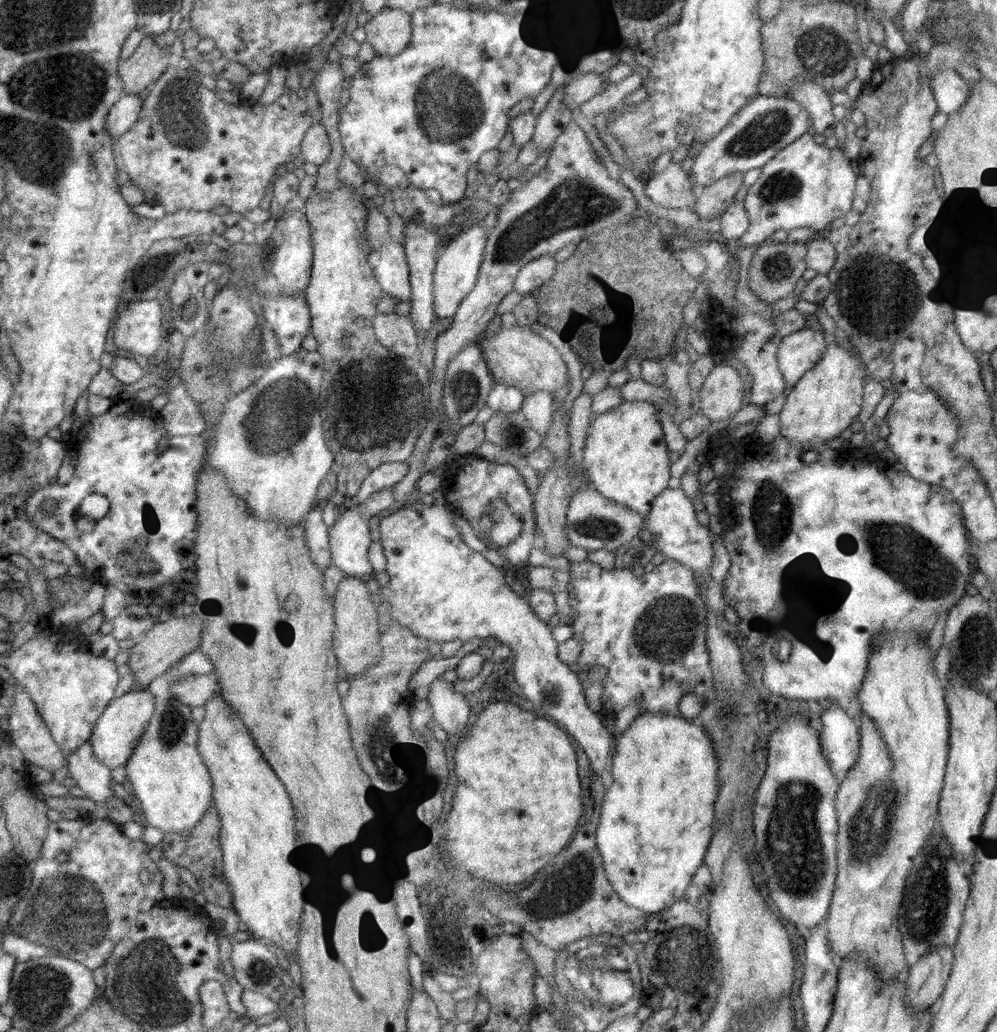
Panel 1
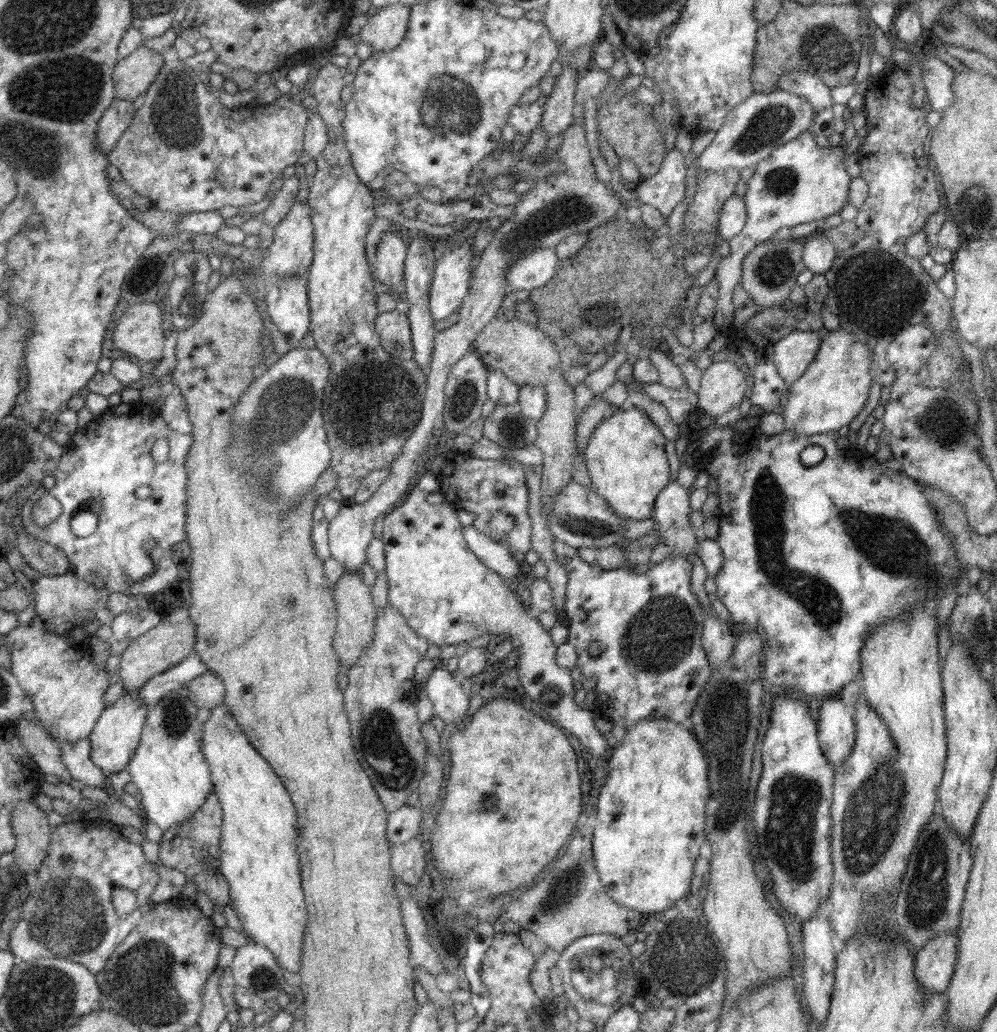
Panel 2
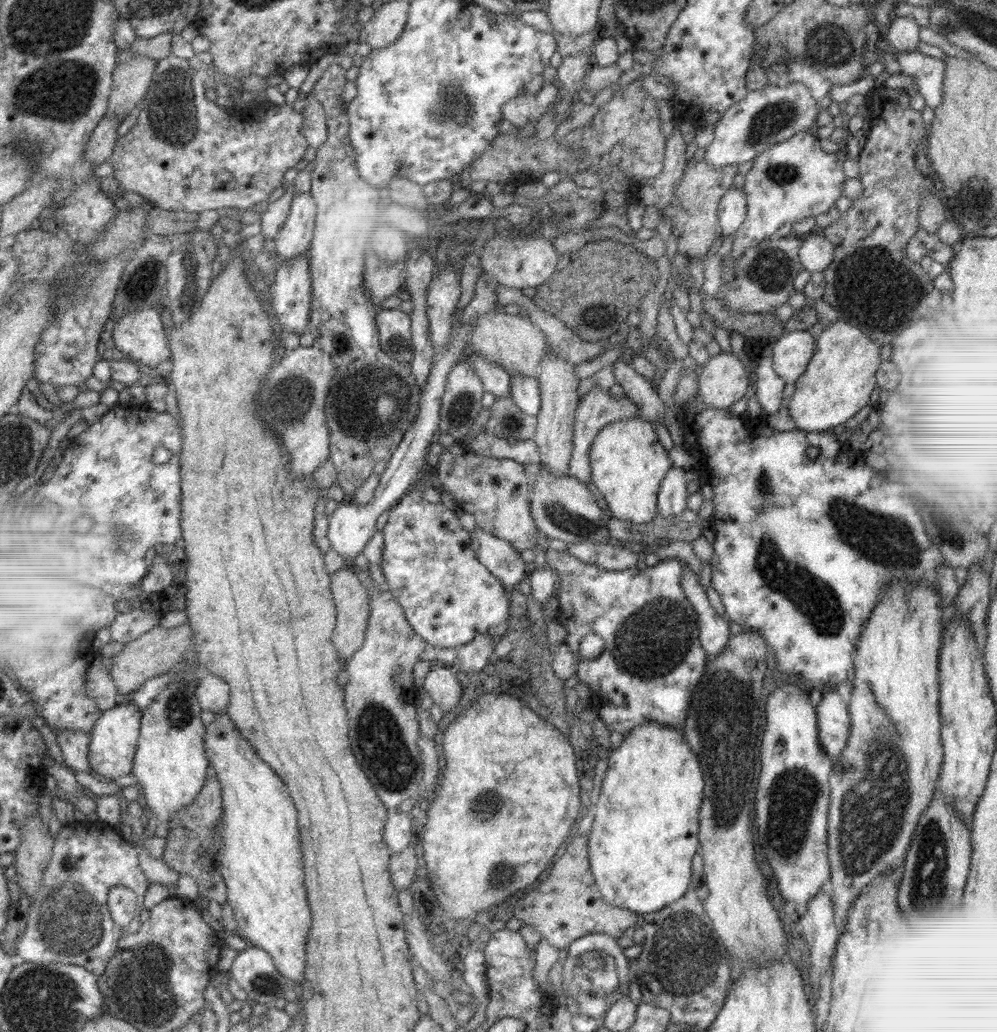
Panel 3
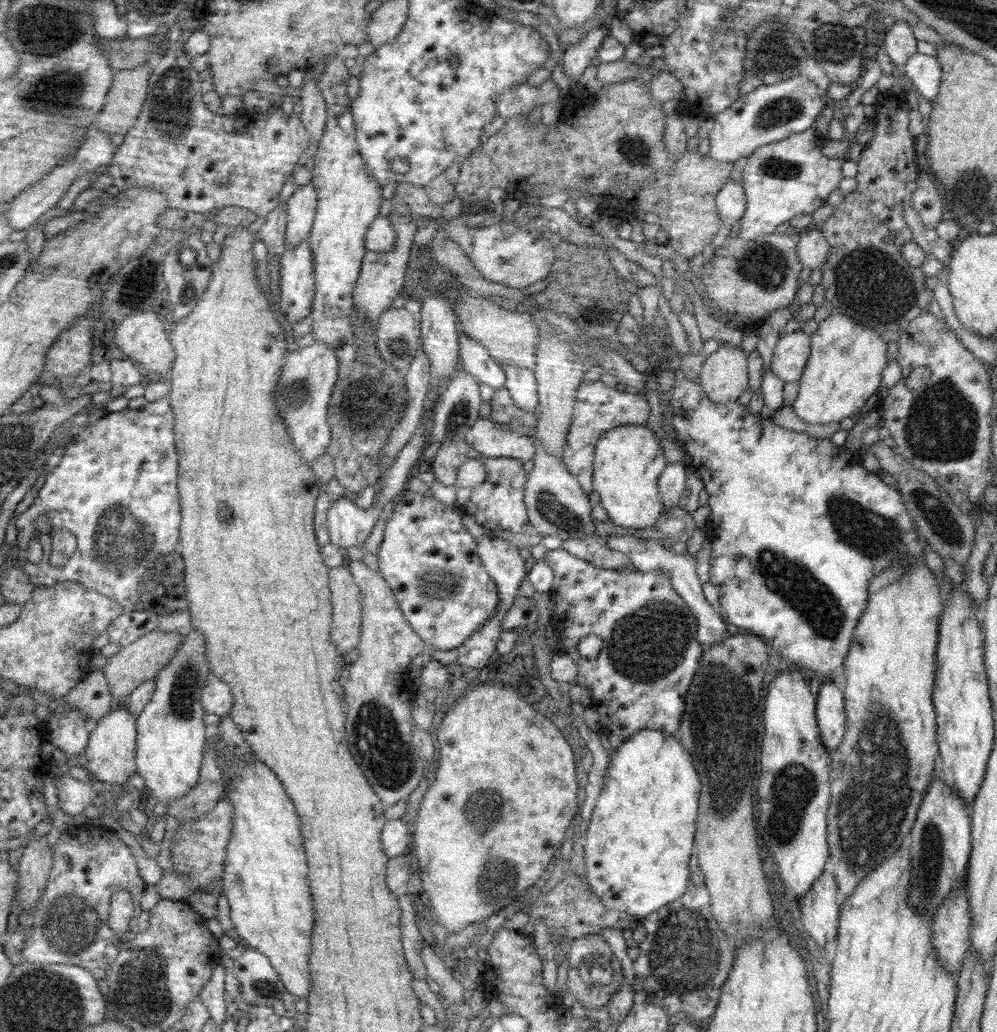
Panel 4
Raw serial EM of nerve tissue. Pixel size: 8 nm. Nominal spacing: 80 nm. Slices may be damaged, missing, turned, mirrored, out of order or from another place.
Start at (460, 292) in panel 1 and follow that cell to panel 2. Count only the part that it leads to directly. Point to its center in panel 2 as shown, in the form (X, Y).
(450, 281)

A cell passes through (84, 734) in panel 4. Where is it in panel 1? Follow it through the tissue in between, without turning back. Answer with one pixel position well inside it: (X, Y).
(93, 778)

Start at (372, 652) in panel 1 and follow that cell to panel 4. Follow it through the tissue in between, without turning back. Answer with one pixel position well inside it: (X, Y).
(345, 596)

